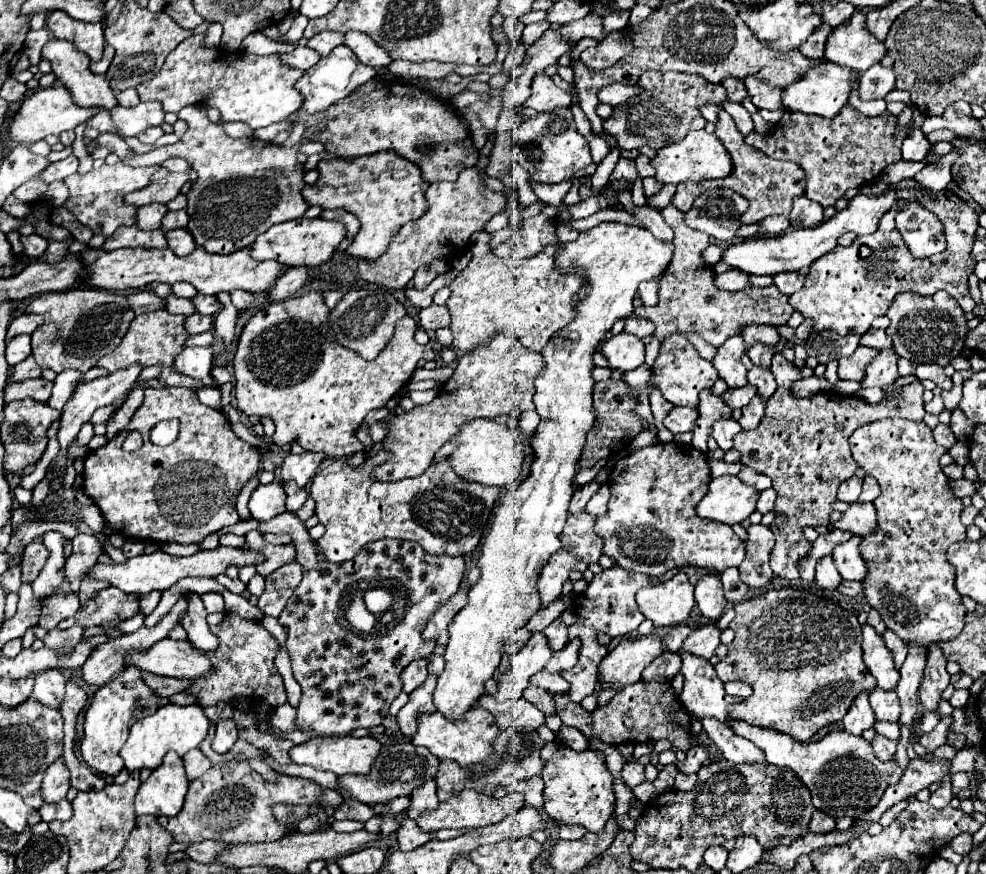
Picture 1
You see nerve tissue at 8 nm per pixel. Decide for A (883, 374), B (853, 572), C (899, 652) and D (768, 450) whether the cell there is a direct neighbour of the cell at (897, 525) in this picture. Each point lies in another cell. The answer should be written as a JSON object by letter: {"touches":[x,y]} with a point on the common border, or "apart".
{"A":"apart","B":{"touches":[862,558]},"C":{"touches":[897,635]},"D":{"touches":[871,423]}}

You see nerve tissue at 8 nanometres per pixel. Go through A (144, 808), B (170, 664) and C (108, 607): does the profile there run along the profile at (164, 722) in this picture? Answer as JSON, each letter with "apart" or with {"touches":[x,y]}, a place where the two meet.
{"A":{"touches":[165,755]},"B":"apart","C":"apart"}

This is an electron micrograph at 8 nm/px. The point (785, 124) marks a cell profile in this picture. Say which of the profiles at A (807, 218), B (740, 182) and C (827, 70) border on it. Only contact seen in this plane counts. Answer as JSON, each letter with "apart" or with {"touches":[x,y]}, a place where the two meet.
{"A":{"touches":[814,200]},"B":{"touches":[779,159]},"C":{"touches":[815,114]}}

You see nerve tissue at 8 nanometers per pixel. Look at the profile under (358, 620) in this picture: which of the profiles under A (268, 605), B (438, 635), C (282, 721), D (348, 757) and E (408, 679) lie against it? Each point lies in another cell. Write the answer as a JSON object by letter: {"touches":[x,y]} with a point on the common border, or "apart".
{"A":{"touches":[291,595]},"B":{"touches":[425,637]},"C":{"touches":[294,719]},"D":{"touches":[334,736]},"E":{"touches":[406,666]}}

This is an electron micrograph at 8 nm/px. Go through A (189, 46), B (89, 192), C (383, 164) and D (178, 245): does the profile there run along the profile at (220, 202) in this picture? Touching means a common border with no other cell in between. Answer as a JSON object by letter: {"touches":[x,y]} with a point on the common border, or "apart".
{"A":{"touches":[193,104]},"B":{"touches":[137,165]},"C":{"touches":[302,196]},"D":{"touches":[191,236]}}

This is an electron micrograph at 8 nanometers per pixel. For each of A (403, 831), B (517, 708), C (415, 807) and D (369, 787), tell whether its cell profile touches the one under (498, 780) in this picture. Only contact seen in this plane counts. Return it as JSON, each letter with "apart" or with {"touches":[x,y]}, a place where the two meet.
{"A":"apart","B":{"touches":[519,728]},"C":{"touches":[436,791]},"D":{"touches":[438,769]}}

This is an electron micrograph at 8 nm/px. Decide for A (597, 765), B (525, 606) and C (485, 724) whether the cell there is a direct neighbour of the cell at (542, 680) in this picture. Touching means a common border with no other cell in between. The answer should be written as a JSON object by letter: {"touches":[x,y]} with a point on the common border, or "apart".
{"A":"apart","B":"apart","C":"apart"}

